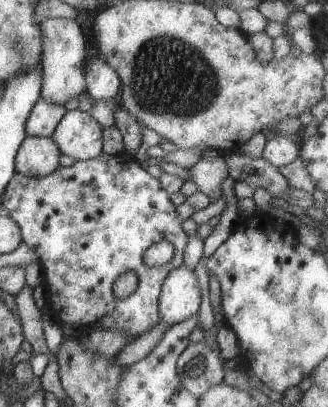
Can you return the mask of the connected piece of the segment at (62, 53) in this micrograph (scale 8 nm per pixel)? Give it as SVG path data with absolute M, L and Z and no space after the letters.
M46 18L38 25L41 36L42 88L40 98L64 106L66 100L78 97L85 90L84 63L88 58L86 36L78 20L70 18Z

